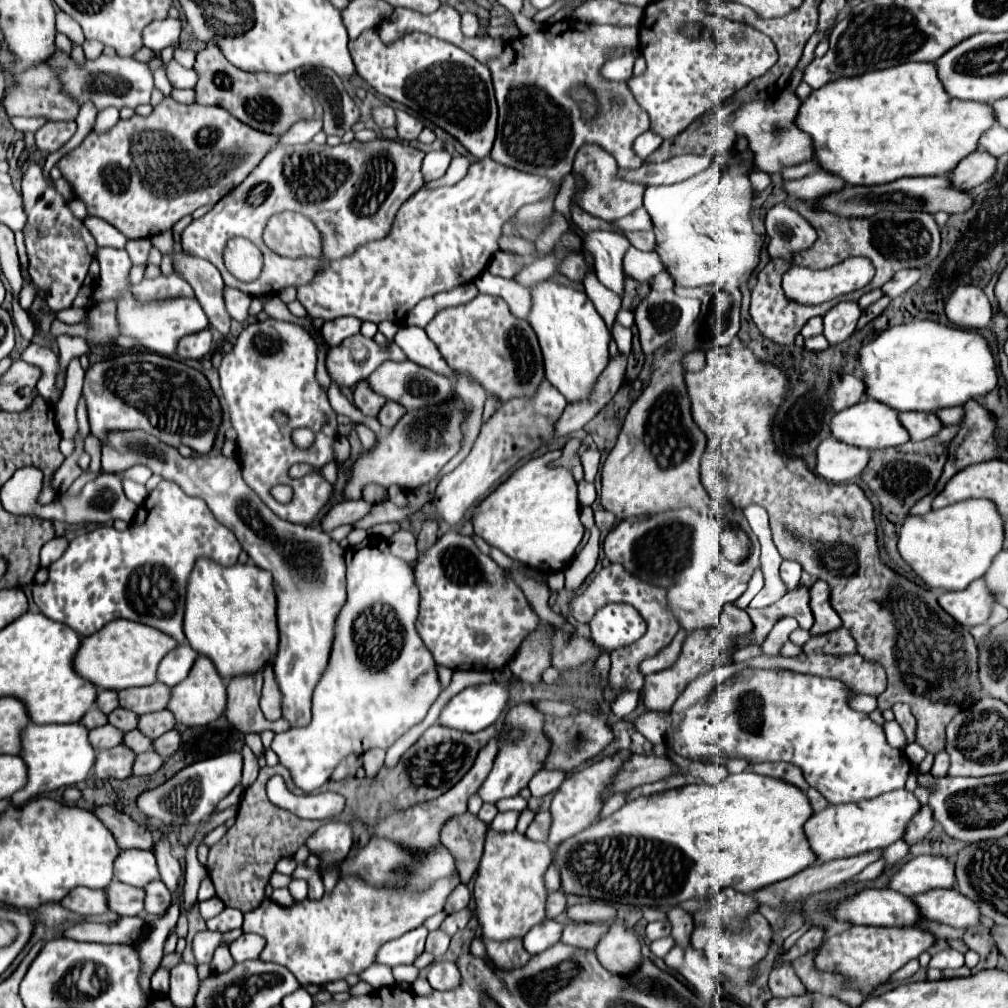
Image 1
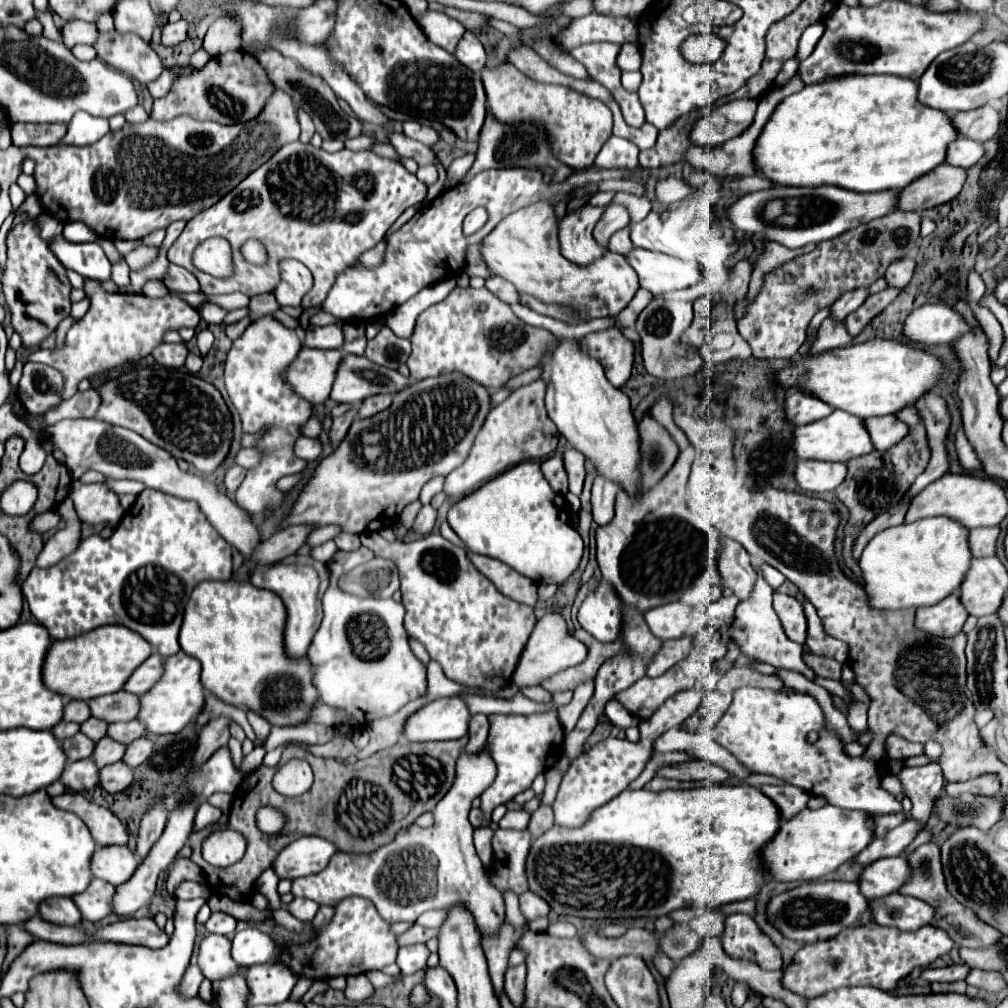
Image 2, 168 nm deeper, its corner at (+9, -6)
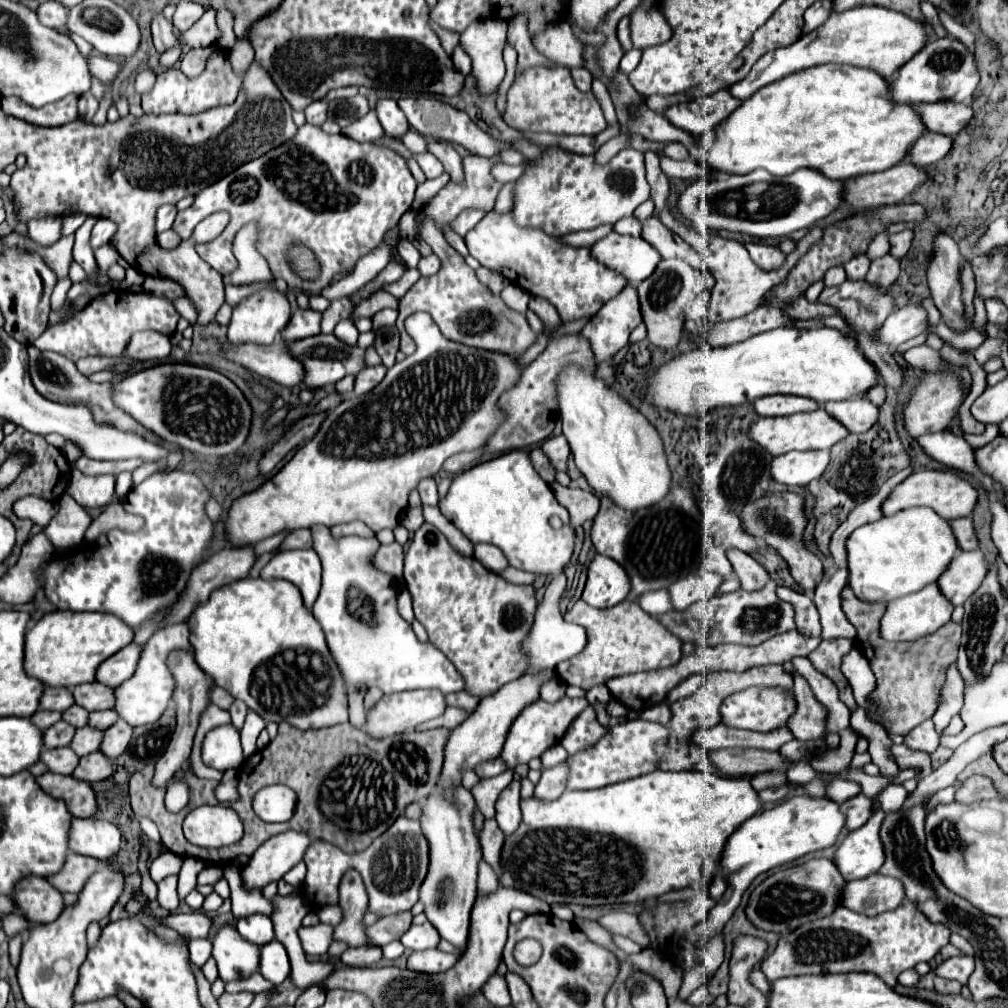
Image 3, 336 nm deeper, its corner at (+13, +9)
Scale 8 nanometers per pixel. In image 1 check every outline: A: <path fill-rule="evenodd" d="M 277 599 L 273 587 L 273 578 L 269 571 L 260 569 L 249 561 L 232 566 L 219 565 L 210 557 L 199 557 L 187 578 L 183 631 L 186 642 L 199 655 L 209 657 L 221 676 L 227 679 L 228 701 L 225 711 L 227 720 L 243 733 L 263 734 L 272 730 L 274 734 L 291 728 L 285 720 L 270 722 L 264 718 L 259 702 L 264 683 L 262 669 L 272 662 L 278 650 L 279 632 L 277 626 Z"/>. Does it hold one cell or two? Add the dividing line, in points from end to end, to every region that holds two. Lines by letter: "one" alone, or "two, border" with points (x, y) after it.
A: two, border (261, 670), (239, 673), (227, 680)

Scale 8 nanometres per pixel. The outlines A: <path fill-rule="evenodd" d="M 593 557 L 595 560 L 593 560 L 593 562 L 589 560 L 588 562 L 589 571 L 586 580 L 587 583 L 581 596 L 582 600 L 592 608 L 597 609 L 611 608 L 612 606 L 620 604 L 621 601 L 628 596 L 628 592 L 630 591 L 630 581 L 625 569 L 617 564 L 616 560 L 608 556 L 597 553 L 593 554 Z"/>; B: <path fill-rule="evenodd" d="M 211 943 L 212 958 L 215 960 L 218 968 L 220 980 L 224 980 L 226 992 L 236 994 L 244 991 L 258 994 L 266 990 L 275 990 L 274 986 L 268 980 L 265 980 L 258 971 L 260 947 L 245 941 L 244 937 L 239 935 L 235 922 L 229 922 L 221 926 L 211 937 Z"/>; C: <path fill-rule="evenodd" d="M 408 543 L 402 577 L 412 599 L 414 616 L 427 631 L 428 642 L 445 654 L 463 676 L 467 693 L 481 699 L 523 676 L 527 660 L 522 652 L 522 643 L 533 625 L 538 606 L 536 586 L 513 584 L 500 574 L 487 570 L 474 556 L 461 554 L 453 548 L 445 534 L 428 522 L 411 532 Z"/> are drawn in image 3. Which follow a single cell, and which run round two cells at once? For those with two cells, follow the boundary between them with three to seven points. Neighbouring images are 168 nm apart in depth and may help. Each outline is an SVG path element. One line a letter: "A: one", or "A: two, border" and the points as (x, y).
A: one
B: two, border (258, 971), (241, 976), (224, 982)
C: one

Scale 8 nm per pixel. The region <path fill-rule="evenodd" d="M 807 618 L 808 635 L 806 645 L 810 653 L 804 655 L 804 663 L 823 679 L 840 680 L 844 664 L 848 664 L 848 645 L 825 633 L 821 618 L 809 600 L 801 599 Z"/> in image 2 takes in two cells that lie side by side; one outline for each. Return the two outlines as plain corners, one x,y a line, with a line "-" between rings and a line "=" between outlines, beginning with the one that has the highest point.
801,599
801,602
804,605
805,618
807,618
806,645
809,646
810,652
813,652
813,655
832,658
839,663
848,664
848,645
825,633
821,618
809,600
=
813,652
804,655
804,663
808,664
813,671
816,671
816,675
819,677
832,680
840,680
842,668
844,667
844,664
835,659
813,655

